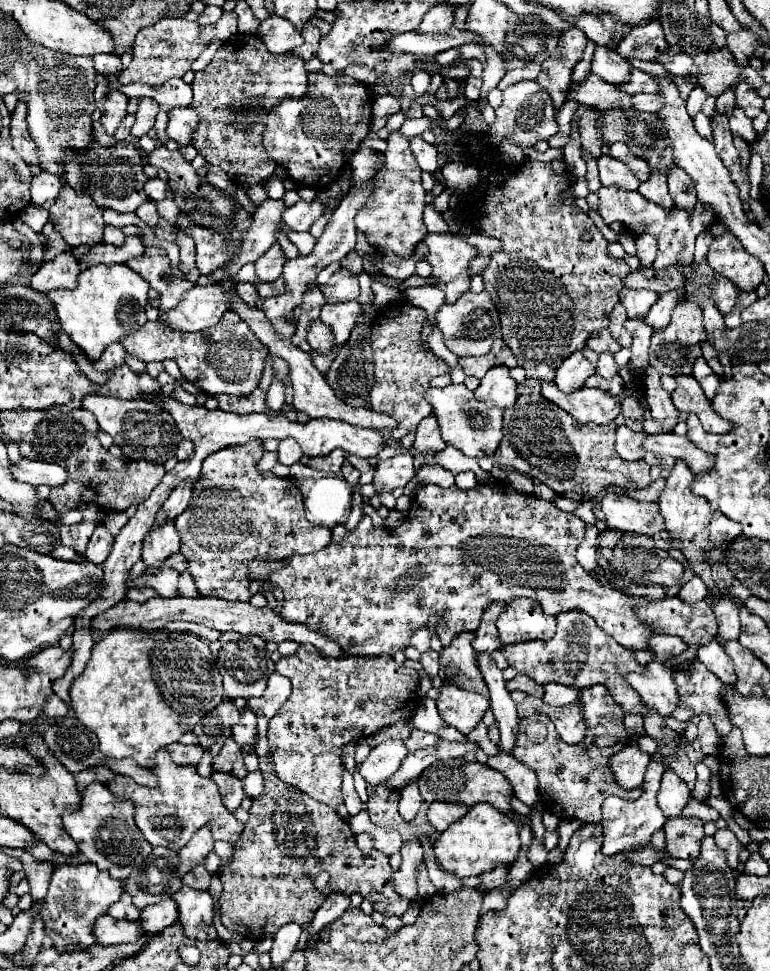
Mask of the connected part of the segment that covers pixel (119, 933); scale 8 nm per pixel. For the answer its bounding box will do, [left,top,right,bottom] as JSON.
[91,915,145,947]

